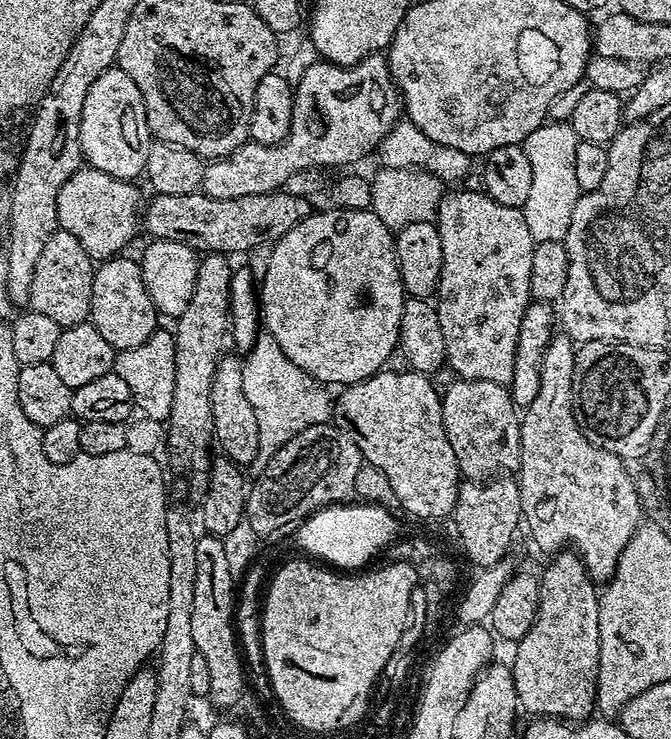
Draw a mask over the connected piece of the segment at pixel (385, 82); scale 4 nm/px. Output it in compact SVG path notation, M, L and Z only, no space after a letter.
M377 54L356 64L329 64L317 62L294 85L292 94L292 125L286 138L279 144L249 142L235 148L230 158L221 158L204 165L200 192L216 199L234 199L248 194L266 194L283 189L292 174L309 170L340 168L343 164L356 164L363 156L372 156L402 116L402 101L396 83L388 69L387 59Z

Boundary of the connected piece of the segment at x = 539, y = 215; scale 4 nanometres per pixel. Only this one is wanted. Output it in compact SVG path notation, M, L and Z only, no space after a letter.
M549 123L530 134L526 141L530 166L534 170L534 182L530 186L530 198L522 209L526 226L530 226L533 241L563 241L570 226L570 214L582 195L578 178L574 174L574 154L577 146L574 130L567 123Z

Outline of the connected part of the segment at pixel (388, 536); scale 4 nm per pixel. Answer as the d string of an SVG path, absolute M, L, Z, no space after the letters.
M333 505L312 513L304 520L294 534L299 546L305 551L303 553L312 558L318 556L317 559L340 570L358 570L397 539L400 532L398 522L389 509L376 505L354 505Z

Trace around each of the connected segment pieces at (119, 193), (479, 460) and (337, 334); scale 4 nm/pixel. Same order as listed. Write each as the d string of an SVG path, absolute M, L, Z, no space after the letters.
M81 166L66 178L66 186L58 190L56 222L59 231L74 234L93 261L103 262L123 253L141 223L142 200L140 202L136 186L131 180L119 180L97 168Z
M459 378L453 381L448 389L443 389L440 405L442 426L446 426L446 438L450 438L461 477L483 482L501 474L515 473L520 467L522 416L512 401L511 391L498 382Z
M329 207L327 211L313 211L312 215L305 218L304 221L298 221L284 237L271 245L268 265L258 284L259 309L262 313L263 327L272 335L274 342L278 342L278 346L282 346L282 354L286 354L286 358L290 358L290 362L294 362L294 366L298 366L325 386L333 386L332 384L347 386L370 379L375 372L381 371L387 365L384 363L391 358L392 352L394 356L400 342L402 310L404 309L406 293L402 286L402 278L396 261L394 232L387 228L371 210L363 212L362 210L342 210L341 208Z

